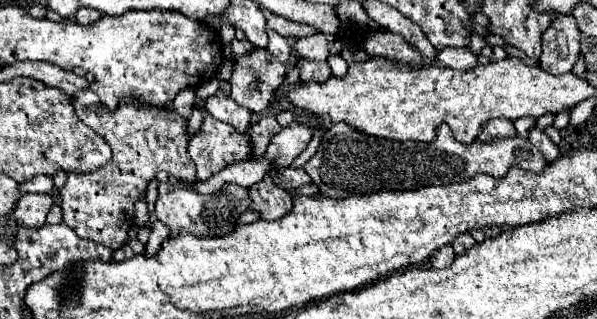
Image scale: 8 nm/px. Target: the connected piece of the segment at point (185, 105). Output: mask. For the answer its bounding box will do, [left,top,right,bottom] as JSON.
[172,88,196,116]

